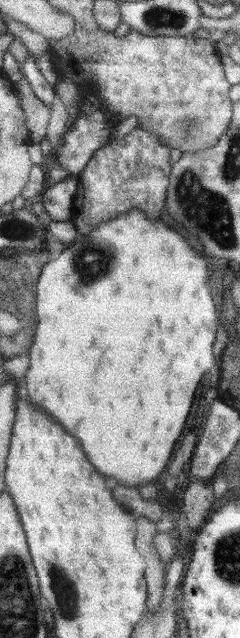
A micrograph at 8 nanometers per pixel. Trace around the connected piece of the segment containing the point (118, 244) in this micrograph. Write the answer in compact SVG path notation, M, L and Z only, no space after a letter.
M141 209L131 210L117 220L104 222L89 235L81 235L76 243L43 268L41 281L37 284L38 330L29 351L30 366L24 377L28 400L50 413L69 433L75 435L85 445L84 452L89 462L96 465L97 471L109 476L115 484L121 483L130 488L141 487L155 481L167 469L174 456L175 445L191 415L201 379L213 371L217 377L220 371L213 349L217 341L217 327L221 325L223 316L211 295L210 272L207 272L209 268L205 255L197 253L185 237L176 233L167 223L151 220Z

